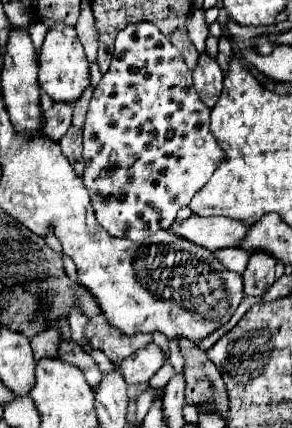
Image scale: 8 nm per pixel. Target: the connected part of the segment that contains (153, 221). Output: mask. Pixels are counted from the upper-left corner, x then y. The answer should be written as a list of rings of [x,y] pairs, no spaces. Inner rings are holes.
[[[133,23],[133,25],[127,25],[123,31],[119,31],[119,35],[115,39],[115,51],[113,51],[111,67],[93,89],[93,99],[91,99],[89,113],[87,113],[87,119],[85,119],[85,129],[83,129],[83,157],[85,157],[83,183],[89,189],[97,221],[109,235],[127,237],[127,239],[139,243],[139,241],[143,241],[145,237],[153,235],[159,229],[169,229],[169,225],[175,221],[177,211],[181,207],[189,205],[193,195],[211,179],[213,171],[225,159],[225,153],[219,149],[217,141],[213,139],[213,135],[209,131],[209,113],[211,111],[201,103],[201,99],[197,97],[197,91],[193,89],[191,69],[185,65],[179,49],[171,45],[171,41],[155,27],[155,23]]]

